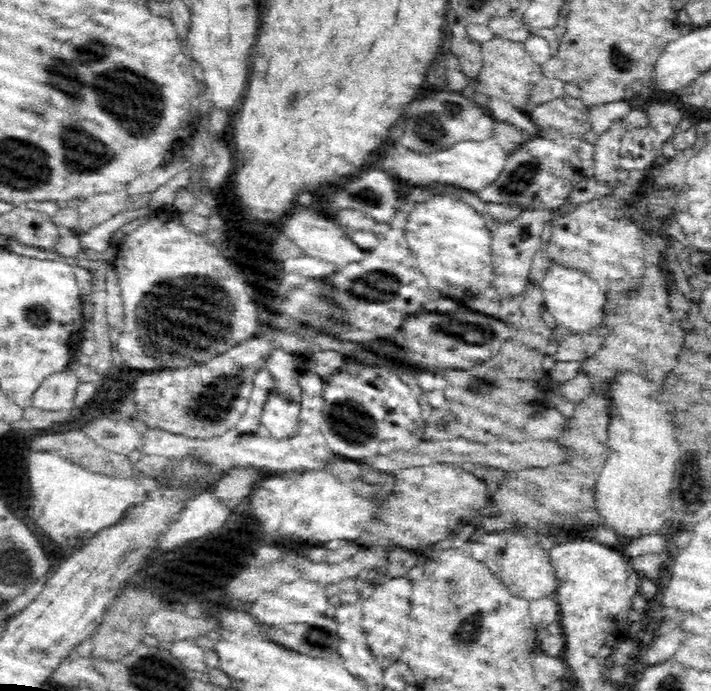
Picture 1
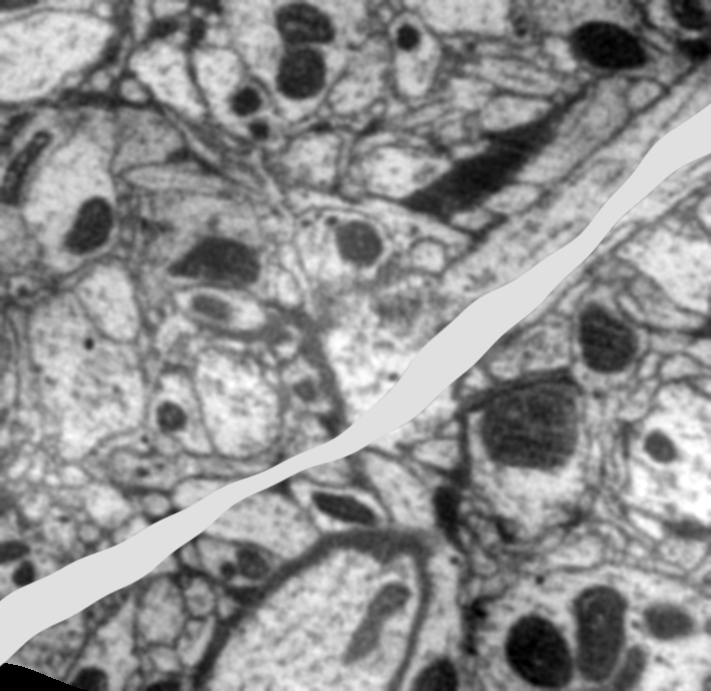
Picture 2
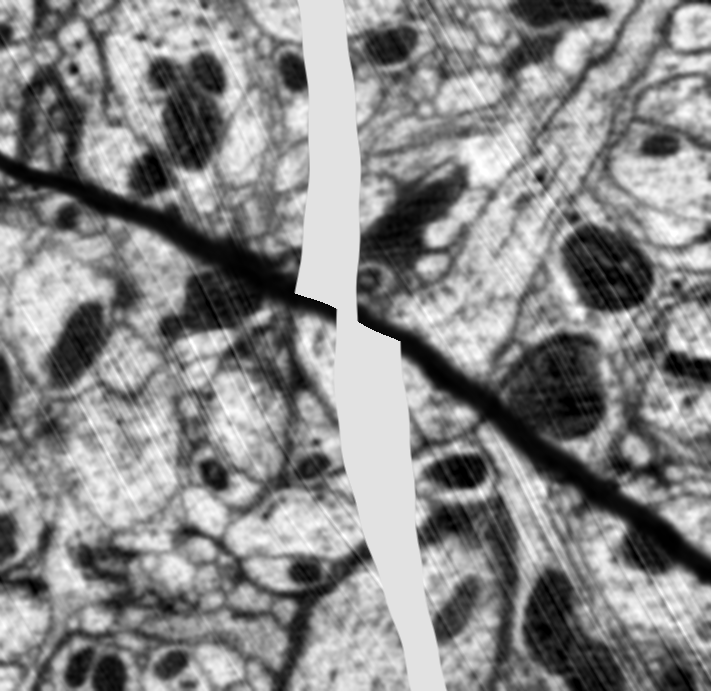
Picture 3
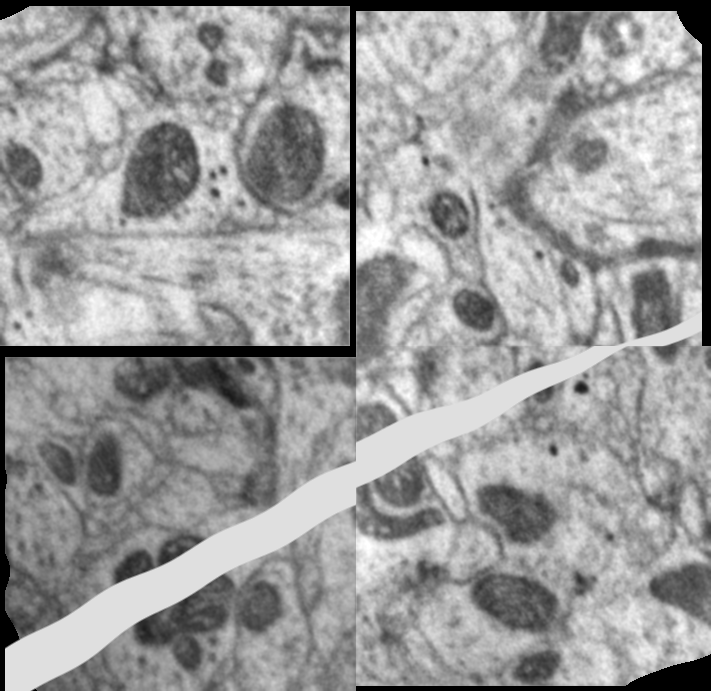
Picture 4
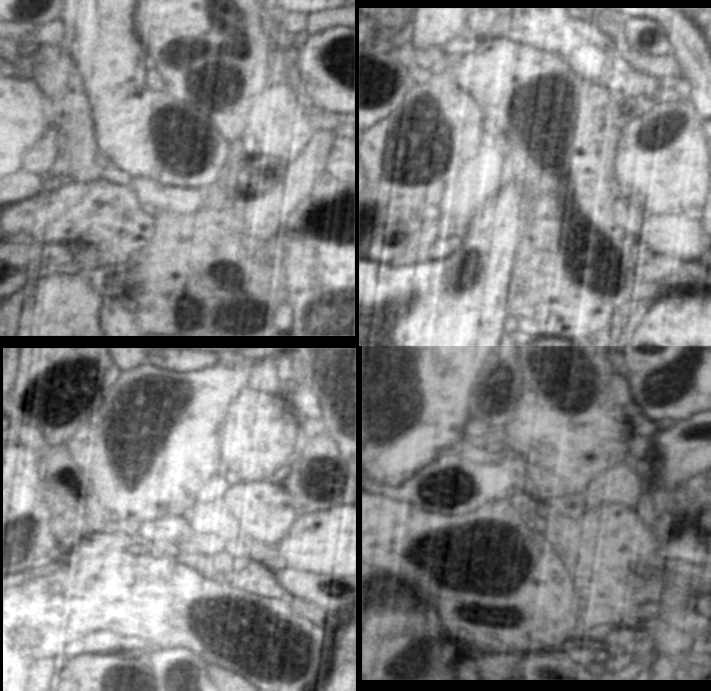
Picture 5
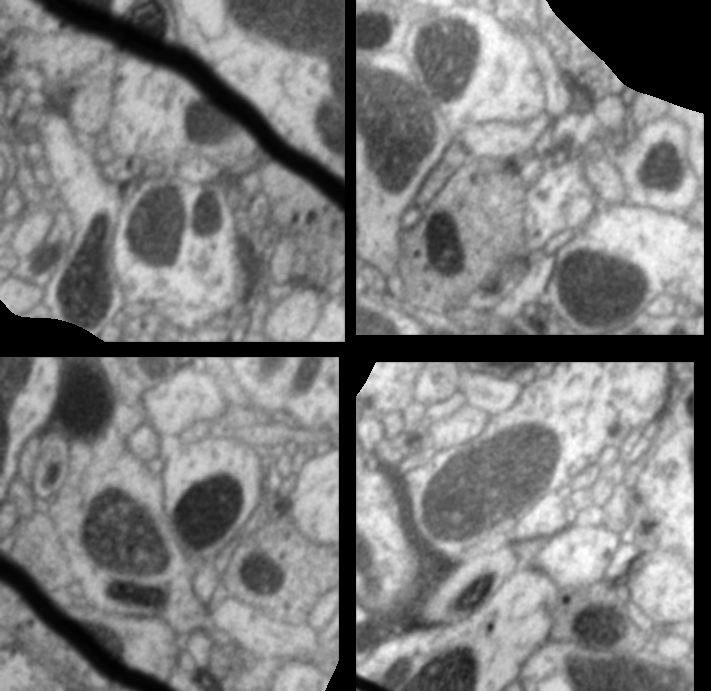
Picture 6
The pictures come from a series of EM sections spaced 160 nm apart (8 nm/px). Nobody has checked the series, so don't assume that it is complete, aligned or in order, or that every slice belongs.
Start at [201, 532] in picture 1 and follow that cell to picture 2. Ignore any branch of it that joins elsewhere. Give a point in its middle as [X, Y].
[511, 198]

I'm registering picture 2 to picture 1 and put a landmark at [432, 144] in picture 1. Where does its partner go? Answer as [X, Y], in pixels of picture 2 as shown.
[248, 539]

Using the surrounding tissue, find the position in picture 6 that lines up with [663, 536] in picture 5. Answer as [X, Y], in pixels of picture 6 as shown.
[30, 136]

